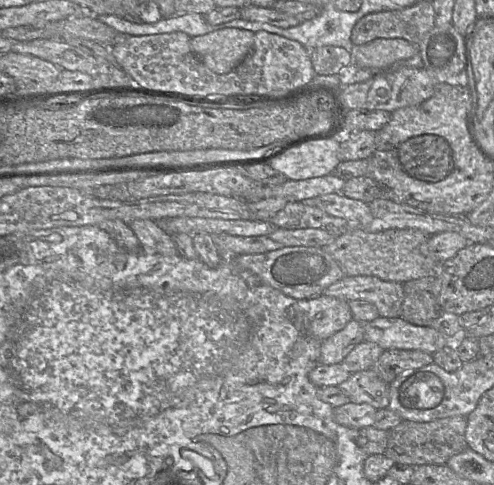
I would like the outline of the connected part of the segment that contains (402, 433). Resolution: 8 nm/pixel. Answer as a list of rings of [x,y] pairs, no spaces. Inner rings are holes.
[[[453,416],[431,422],[402,421],[388,431],[384,455],[395,464],[410,466],[445,464],[452,456],[467,448],[465,430],[467,420],[463,416]]]

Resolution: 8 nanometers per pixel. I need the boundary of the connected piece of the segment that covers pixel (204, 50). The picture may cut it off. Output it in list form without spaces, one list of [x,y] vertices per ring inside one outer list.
[[[220,29],[191,39],[193,52],[217,74],[235,69],[251,52],[255,33],[235,29]]]

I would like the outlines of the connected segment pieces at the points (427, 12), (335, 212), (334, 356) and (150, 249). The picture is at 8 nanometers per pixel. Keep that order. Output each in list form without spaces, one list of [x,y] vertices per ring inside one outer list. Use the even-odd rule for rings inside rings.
[[[421,1],[412,6],[391,11],[371,13],[353,27],[353,45],[364,45],[378,38],[401,38],[418,45],[435,26],[432,1]]]
[[[332,193],[303,201],[315,206],[334,218],[347,222],[349,228],[367,227],[373,220],[367,203],[346,197],[342,193]]]
[[[352,319],[342,330],[322,341],[319,364],[340,364],[364,337],[363,323]]]
[[[137,219],[130,222],[129,226],[137,238],[142,252],[163,256],[178,255],[177,247],[171,236],[156,221]]]

